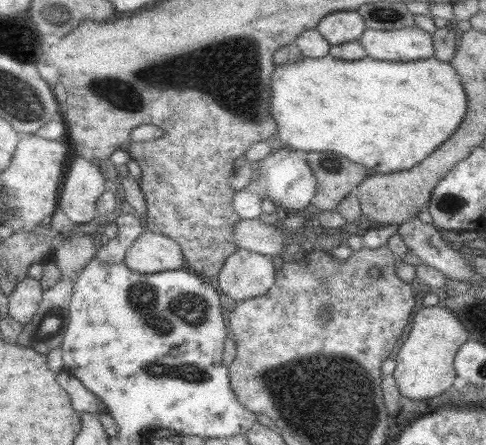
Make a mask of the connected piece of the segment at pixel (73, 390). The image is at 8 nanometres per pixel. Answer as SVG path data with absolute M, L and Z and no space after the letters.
M63 368L58 374L58 384L70 394L72 398L72 406L78 412L91 412L91 413L106 413L106 406L102 404L102 400L93 392L90 392L78 378Z

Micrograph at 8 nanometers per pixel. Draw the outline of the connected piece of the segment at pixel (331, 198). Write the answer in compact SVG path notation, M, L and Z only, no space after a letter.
M326 151L303 155L317 179L316 195L311 202L317 210L335 210L340 201L354 194L368 176L365 166L338 153Z

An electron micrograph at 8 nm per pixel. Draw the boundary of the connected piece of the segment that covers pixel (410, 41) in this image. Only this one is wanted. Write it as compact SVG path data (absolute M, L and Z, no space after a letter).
M417 26L400 30L367 28L360 42L367 57L378 61L422 61L435 54L432 34Z

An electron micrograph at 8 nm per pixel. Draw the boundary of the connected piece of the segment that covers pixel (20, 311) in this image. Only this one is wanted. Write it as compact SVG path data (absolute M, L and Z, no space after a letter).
M30 277L21 280L8 298L9 316L27 325L39 309L44 291L39 280Z

